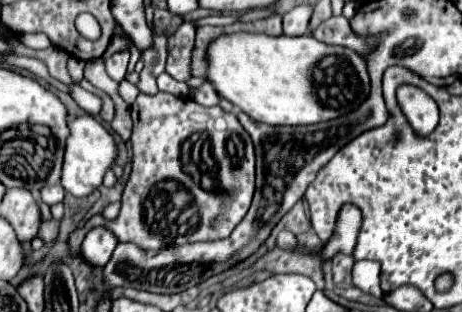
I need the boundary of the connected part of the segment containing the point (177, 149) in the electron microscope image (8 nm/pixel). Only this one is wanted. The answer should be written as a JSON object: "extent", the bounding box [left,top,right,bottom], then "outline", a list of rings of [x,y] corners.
{"extent":[69,91,255,255],"outline":[[[159,91],[157,95],[141,93],[131,105],[133,117],[133,171],[123,191],[121,213],[117,219],[103,219],[93,215],[87,223],[69,233],[69,255],[79,253],[81,241],[95,227],[111,231],[119,243],[135,243],[145,251],[155,251],[169,245],[183,245],[195,241],[225,239],[245,217],[253,189],[255,189],[255,153],[251,137],[239,125],[233,113],[225,113],[221,107],[203,107],[187,97],[175,97]]]}

